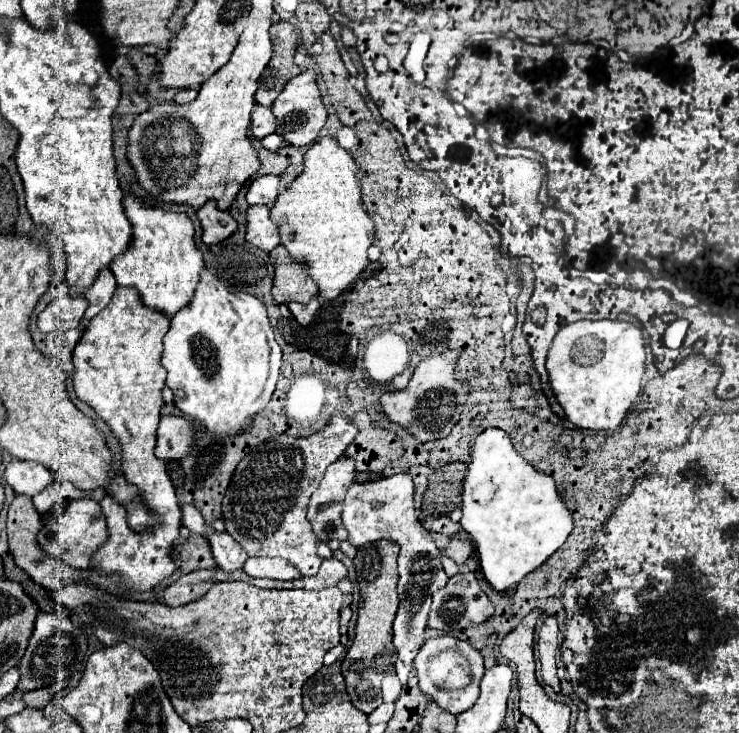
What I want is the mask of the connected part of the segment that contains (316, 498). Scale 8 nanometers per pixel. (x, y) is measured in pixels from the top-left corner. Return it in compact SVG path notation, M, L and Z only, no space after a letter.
M343 455L327 467L323 481L319 483L317 491L309 501L307 519L323 543L331 539L339 541L347 539L347 531L339 515L343 509L343 495L347 493L347 487L351 487L353 481L355 481L355 461Z

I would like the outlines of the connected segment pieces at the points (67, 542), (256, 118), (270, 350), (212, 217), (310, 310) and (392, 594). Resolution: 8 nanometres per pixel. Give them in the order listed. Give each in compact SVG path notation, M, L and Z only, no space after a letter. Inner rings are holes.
M79 499L71 501L69 507L53 521L49 521L41 533L39 533L39 545L53 557L65 561L71 567L77 569L91 569L93 563L93 551L99 549L105 539L109 539L109 531L105 525L105 517L101 513L101 507L93 499Z
M255 105L253 107L253 115L251 115L251 133L255 139L263 139L271 133L275 133L275 115L271 111L271 107L263 107L263 105Z
M203 267L191 303L171 317L171 329L163 343L161 363L167 369L167 387L175 395L175 405L185 415L201 421L211 435L237 435L245 431L251 425L251 417L269 403L275 391L281 369L281 347L273 337L265 305L255 295L239 291L225 279L219 279L209 267Z
M207 201L199 211L197 217L203 227L203 243L215 245L237 231L237 221L229 215L229 211L219 211L215 201Z
M313 297L313 299L311 299L307 305L289 303L289 309L291 309L291 313L295 315L297 323L299 323L301 327L307 327L307 325L311 323L313 315L315 315L315 313L317 313L317 309L319 309L319 297Z
M375 541L359 547L353 559L357 569L357 583L361 585L361 603L355 627L355 641L345 655L341 671L353 705L363 713L371 713L381 705L381 681L385 675L395 673L395 645L391 641L393 639L391 625L399 607L397 557L399 557L397 543Z

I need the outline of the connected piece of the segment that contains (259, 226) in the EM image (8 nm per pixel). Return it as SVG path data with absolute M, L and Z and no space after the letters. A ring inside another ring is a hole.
M265 205L249 207L245 239L263 251L271 251L273 247L279 245L279 227L269 217L269 207Z

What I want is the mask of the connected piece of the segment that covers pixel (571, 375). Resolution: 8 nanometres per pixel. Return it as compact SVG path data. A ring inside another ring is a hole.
M575 321L565 325L553 339L549 355L547 355L547 371L549 371L549 385L565 409L567 419L581 427L581 429L605 429L613 431L621 425L629 409L633 407L639 391L641 381L645 375L645 341L643 331L627 321Z

